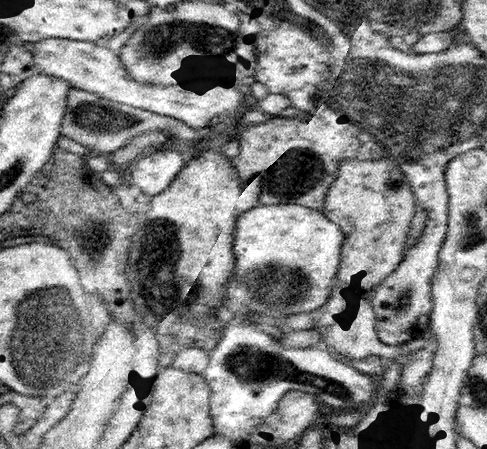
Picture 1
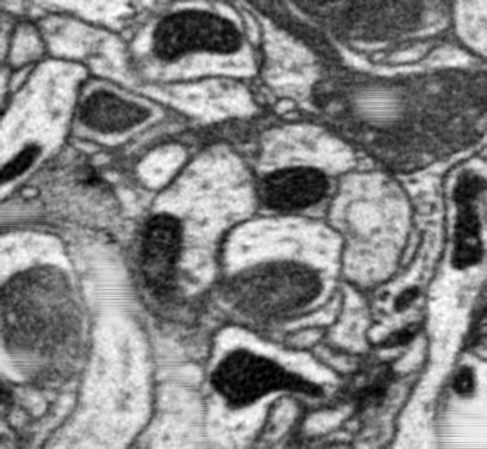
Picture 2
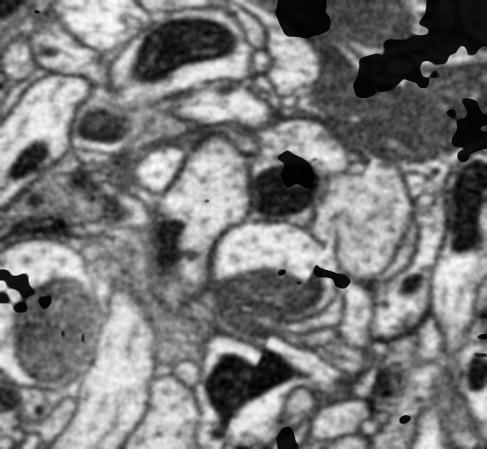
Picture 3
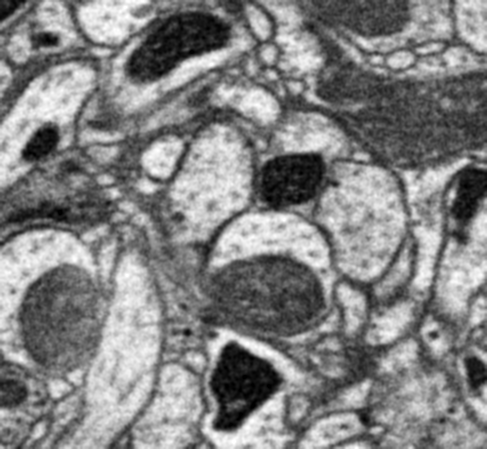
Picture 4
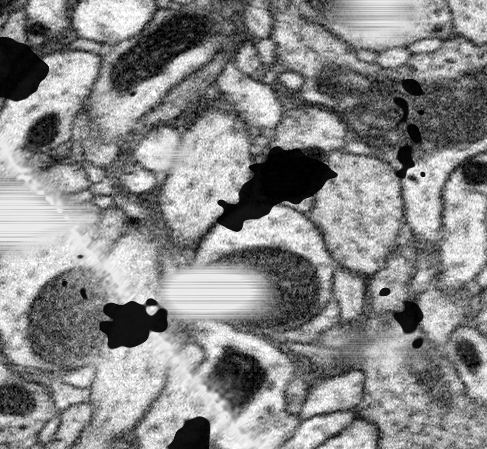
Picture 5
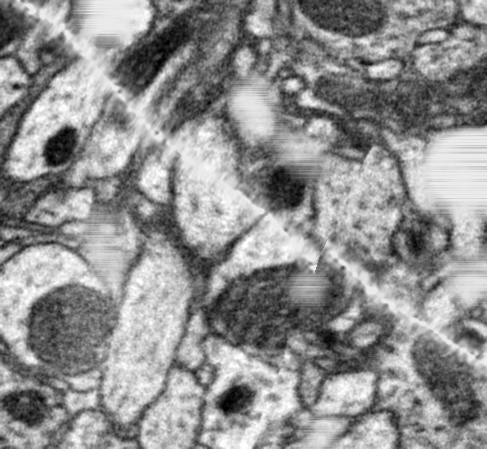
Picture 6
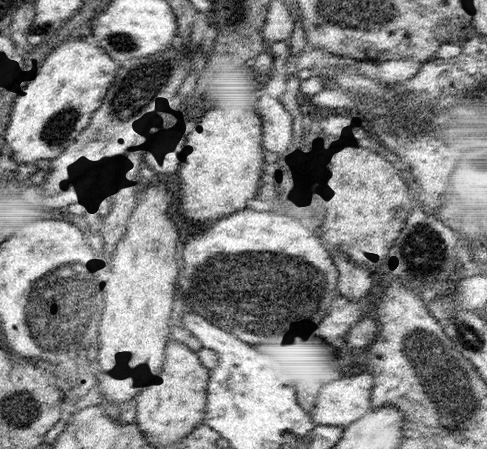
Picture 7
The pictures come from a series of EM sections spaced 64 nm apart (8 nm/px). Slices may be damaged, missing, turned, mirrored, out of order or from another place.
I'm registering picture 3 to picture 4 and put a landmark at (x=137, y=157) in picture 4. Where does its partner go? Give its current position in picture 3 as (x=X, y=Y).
(x=133, y=167)

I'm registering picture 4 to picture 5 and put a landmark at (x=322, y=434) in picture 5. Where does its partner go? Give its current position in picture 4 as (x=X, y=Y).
(x=327, y=439)

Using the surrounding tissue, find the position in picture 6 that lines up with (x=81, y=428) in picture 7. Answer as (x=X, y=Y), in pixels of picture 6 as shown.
(x=89, y=432)

